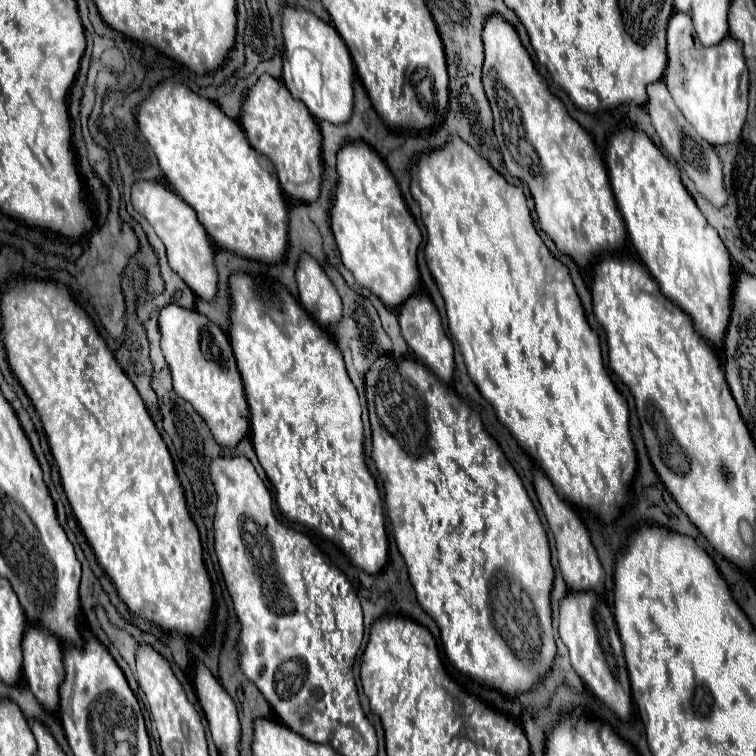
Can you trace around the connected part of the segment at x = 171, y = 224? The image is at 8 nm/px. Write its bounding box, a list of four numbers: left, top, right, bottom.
[132,180,218,302]

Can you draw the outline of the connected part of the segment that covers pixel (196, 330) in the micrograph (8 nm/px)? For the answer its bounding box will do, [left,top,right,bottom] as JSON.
[158,304,250,448]

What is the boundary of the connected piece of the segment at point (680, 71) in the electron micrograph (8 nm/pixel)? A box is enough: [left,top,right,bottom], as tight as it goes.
[664,12,748,146]

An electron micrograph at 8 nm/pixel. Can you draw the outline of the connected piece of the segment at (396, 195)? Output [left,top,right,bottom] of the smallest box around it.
[330,142,422,308]

